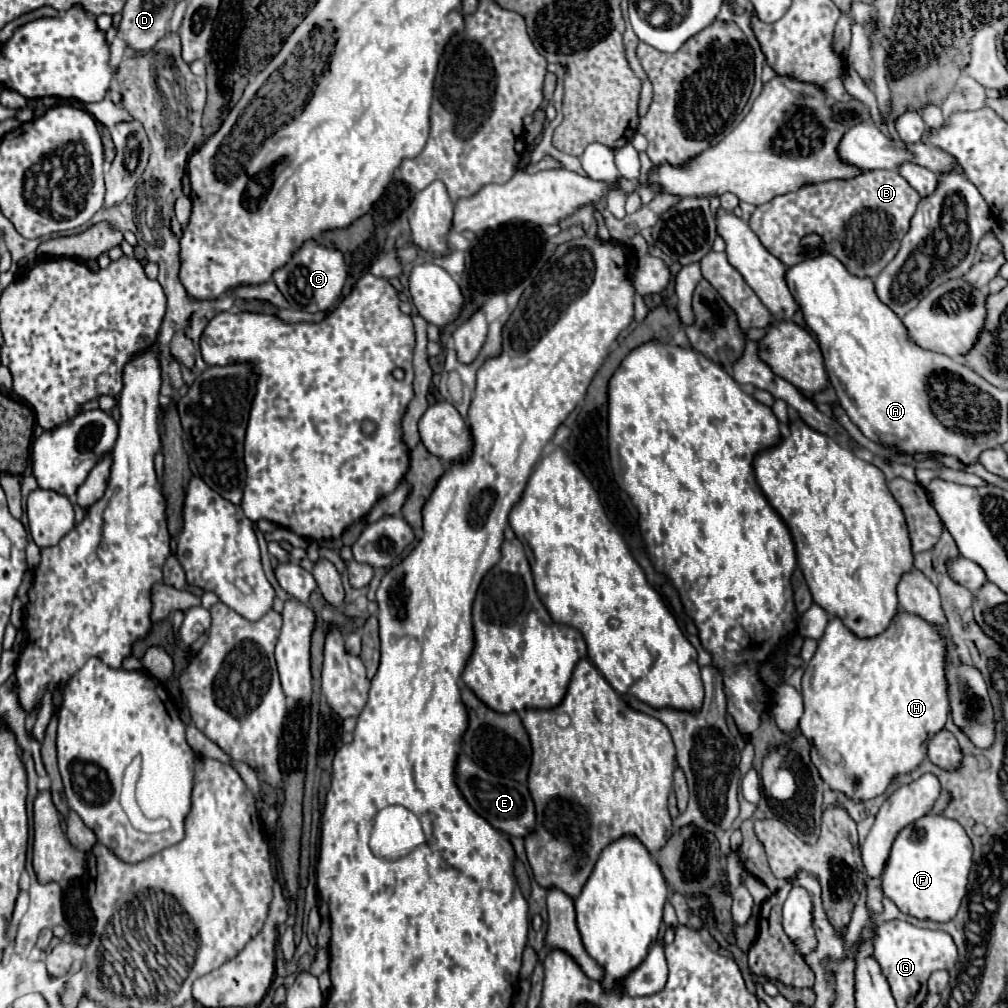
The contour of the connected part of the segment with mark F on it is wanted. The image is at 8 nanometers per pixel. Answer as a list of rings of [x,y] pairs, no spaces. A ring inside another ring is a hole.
[[[927,813],[903,827],[895,837],[881,873],[881,889],[903,913],[945,923],[953,919],[967,891],[971,855],[971,839],[955,819]]]

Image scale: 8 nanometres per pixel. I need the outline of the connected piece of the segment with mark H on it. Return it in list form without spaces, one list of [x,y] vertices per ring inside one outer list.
[[[897,609],[889,627],[869,639],[857,637],[839,617],[831,617],[823,637],[819,639],[813,659],[803,673],[803,705],[805,713],[799,721],[801,733],[813,745],[811,759],[823,781],[853,799],[871,799],[881,795],[893,777],[911,773],[927,755],[925,747],[949,715],[947,677],[945,677],[947,641],[935,625]]]

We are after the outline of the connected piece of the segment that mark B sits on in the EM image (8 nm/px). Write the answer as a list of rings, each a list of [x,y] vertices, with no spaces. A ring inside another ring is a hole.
[[[865,171],[857,179],[849,179],[849,183],[817,183],[789,195],[779,195],[777,199],[771,199],[755,209],[749,227],[759,237],[763,247],[787,267],[789,263],[797,263],[797,255],[801,255],[801,237],[817,231],[825,239],[825,251],[833,251],[833,255],[837,255],[837,259],[841,259],[853,275],[877,277],[899,251],[899,241],[909,231],[909,223],[919,201],[921,197],[917,191],[913,191],[913,187],[897,171]]]

